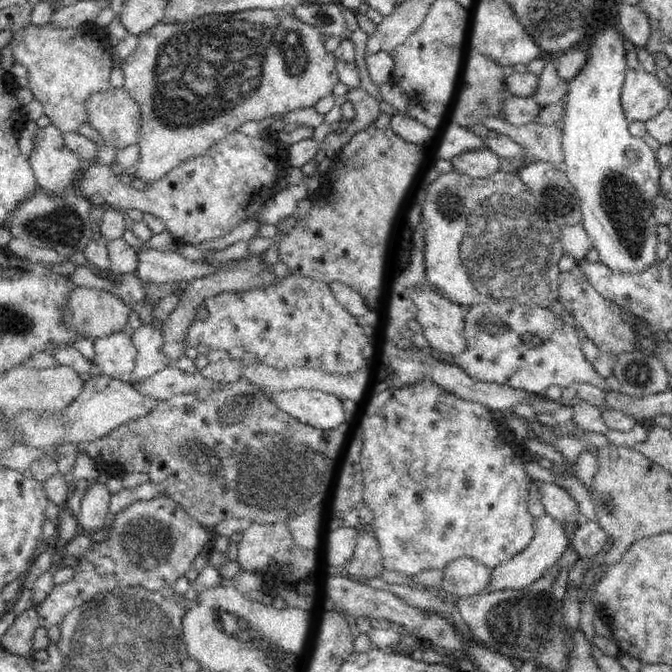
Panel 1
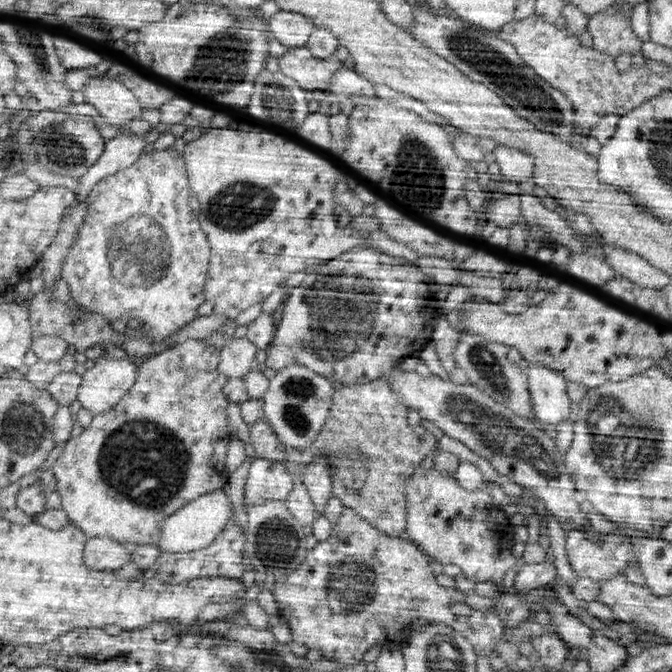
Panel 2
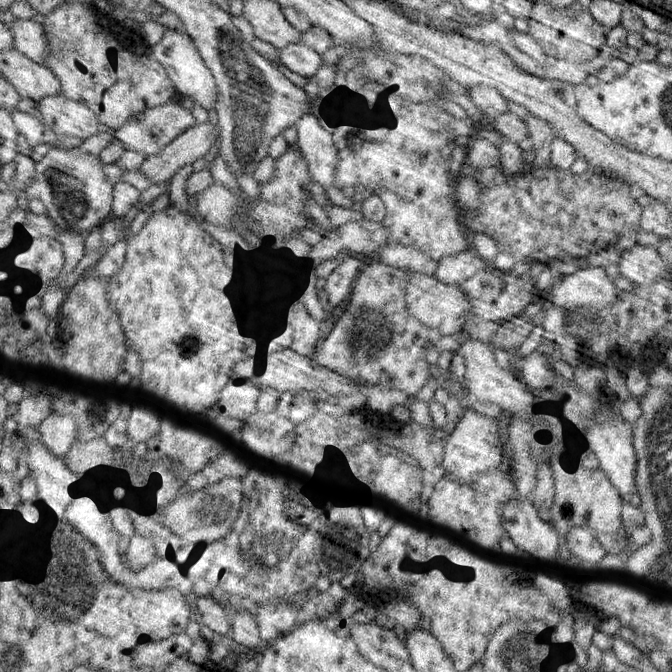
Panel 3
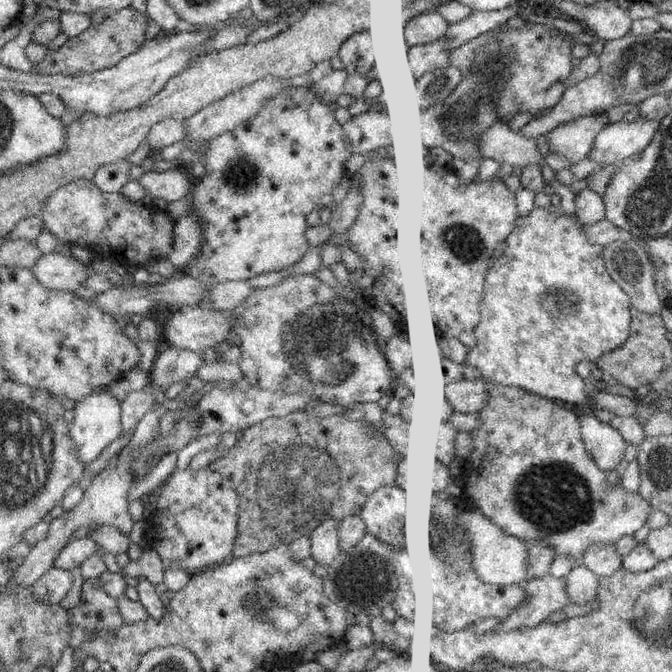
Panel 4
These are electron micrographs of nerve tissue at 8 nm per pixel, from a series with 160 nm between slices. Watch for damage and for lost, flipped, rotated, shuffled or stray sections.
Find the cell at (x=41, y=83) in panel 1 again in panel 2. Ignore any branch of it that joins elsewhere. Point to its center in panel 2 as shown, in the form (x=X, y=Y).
(x=592, y=81)

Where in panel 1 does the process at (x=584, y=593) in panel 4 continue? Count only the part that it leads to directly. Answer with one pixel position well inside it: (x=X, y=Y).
(x=466, y=577)

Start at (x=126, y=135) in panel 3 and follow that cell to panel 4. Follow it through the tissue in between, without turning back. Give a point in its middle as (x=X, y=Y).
(x=573, y=140)

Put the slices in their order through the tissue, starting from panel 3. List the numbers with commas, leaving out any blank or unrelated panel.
3, 4, 2, 1

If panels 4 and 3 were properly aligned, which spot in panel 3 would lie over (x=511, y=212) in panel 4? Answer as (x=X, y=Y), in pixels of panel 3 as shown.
(x=204, y=201)

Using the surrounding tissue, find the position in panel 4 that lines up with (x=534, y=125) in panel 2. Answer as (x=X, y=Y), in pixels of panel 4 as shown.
(x=121, y=115)

